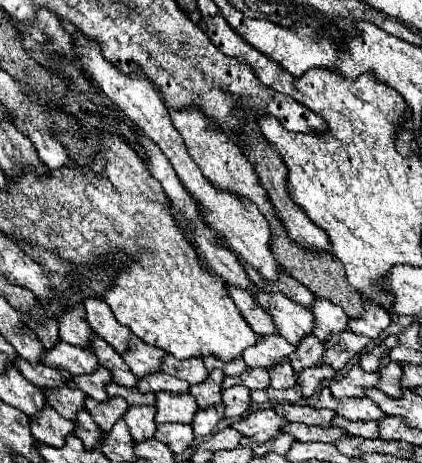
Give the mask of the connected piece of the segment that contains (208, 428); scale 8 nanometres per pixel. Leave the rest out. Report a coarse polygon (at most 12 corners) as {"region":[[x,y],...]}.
{"region":[[218,408],[200,410],[194,420],[194,436],[210,436],[220,422]]}

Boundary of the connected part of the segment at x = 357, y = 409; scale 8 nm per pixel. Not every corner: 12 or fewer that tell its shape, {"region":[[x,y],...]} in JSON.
{"region":[[322,388],[316,408],[348,420],[380,420],[386,414],[370,398],[334,398]]}

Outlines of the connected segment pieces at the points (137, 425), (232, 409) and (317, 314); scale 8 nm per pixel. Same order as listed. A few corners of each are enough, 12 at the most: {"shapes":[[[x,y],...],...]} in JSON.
{"shapes":[[[132,406],[126,412],[134,442],[154,438],[154,406]],[[250,388],[222,392],[226,418],[240,418],[252,404]],[[328,300],[312,306],[314,336],[326,342],[348,330],[350,318]]]}

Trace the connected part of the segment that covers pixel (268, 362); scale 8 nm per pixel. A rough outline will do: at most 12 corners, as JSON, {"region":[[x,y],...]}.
{"region":[[282,336],[260,338],[244,350],[248,368],[270,368],[296,348]]}

